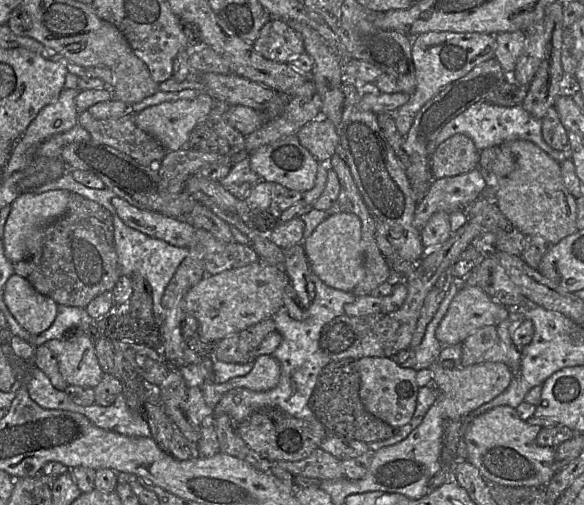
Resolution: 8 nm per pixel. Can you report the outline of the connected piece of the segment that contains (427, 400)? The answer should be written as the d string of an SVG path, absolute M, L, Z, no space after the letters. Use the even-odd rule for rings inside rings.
M432 386L420 387L417 404L411 420L401 428L396 435L383 441L367 443L368 448L376 452L380 448L391 446L404 440L422 422L424 416L437 398L437 392Z

